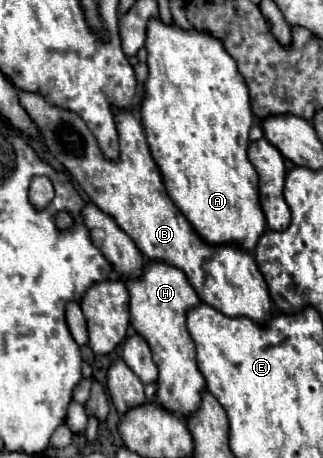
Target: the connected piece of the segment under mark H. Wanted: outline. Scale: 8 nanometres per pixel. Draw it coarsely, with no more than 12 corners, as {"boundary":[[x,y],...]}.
{"boundary":[[149,261],[127,279],[131,325],[159,367],[157,403],[187,417],[205,379],[185,325],[199,297]]}

